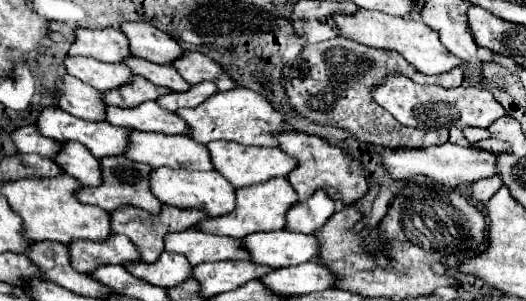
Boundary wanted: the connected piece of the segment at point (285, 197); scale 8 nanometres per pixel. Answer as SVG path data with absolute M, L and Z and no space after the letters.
M272 178L262 184L246 186L236 190L236 208L224 216L216 218L206 218L192 226L198 232L210 232L216 236L230 236L230 238L240 238L248 236L252 232L276 232L284 228L284 212L298 202L296 192L290 188L286 178Z

